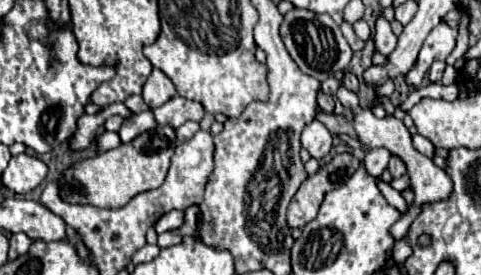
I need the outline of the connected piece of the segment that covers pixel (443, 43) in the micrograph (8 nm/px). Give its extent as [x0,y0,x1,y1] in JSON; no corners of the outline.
[405,20,457,88]

